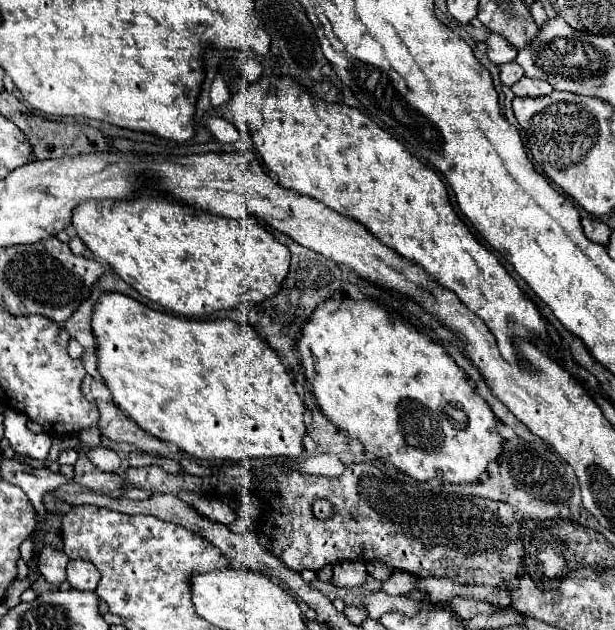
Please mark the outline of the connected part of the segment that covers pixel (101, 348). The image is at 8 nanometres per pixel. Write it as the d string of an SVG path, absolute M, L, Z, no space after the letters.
M101 293L95 307L93 307L93 321L91 329L95 335L95 355L97 355L97 371L103 377L105 385L111 391L111 397L123 413L135 421L143 431L149 431L153 437L169 441L177 445L181 451L189 453L191 457L197 459L257 459L257 457L299 457L303 453L303 443L301 437L305 433L305 423L303 423L303 413L305 413L305 403L295 391L293 379L285 365L279 361L277 353L259 337L259 333L253 327L239 325L231 319L219 319L219 321L195 321L195 319L185 319L185 317L175 317L167 315L155 309L149 309L147 305L137 303L135 299L123 295L123 293Z

